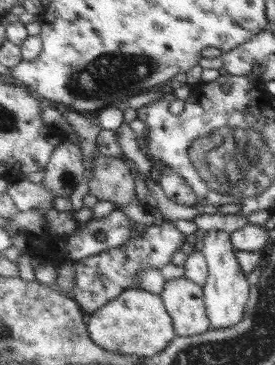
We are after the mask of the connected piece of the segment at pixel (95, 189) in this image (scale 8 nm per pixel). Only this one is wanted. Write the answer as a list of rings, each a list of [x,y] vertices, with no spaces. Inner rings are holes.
[[[97,153],[93,177],[89,179],[89,193],[98,201],[114,202],[119,206],[136,201],[136,181],[130,165],[124,160]]]

